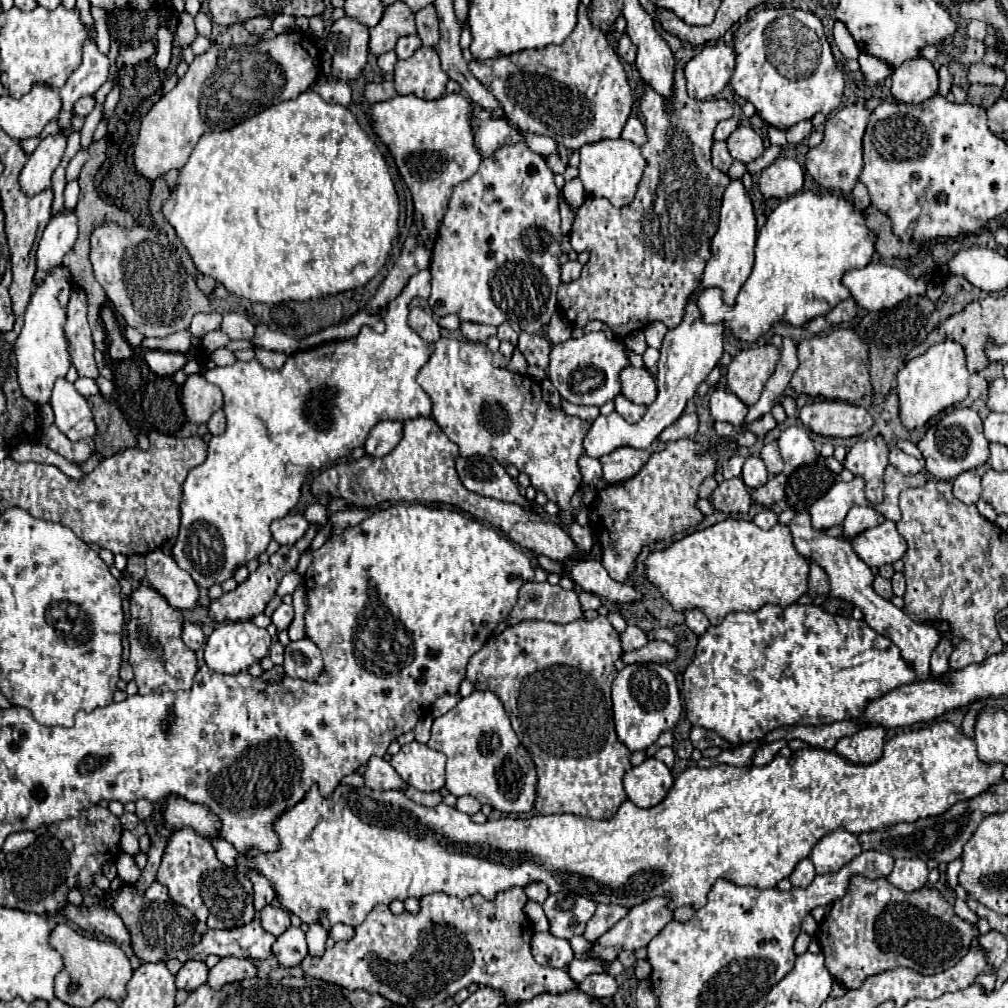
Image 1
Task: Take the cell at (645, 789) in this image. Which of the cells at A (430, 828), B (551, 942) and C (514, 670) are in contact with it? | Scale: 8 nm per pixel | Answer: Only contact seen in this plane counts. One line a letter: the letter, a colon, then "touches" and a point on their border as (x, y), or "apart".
A: touches (653, 805)
B: apart
C: touches (623, 785)

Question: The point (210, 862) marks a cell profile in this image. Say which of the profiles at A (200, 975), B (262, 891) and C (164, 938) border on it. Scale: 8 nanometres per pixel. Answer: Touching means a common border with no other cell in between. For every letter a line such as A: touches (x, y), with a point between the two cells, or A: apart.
A: apart
B: touches (253, 891)
C: touches (194, 913)

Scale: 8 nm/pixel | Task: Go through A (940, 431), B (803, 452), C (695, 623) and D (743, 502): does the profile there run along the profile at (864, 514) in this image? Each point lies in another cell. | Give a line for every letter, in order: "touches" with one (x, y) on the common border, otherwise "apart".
A: apart
B: apart
C: apart
D: apart

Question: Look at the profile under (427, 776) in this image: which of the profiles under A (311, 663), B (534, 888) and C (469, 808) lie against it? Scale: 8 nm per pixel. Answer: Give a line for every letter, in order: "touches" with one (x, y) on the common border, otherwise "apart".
A: apart
B: apart
C: apart

